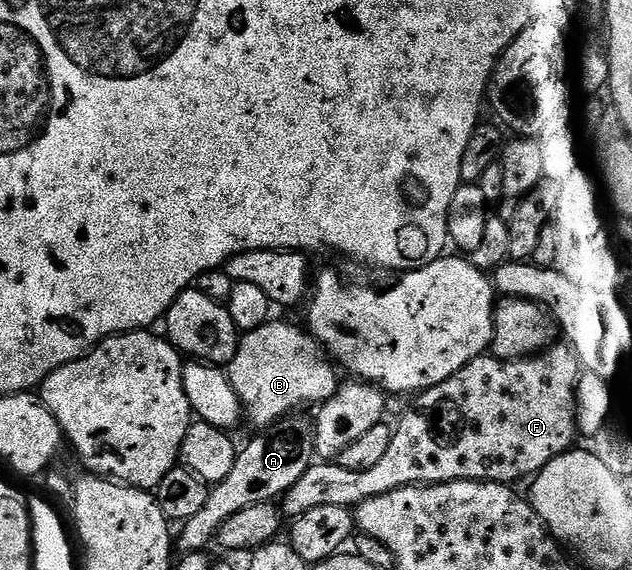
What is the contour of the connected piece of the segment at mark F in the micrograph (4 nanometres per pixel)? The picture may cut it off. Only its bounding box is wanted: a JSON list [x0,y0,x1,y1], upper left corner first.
[282,351,578,518]

